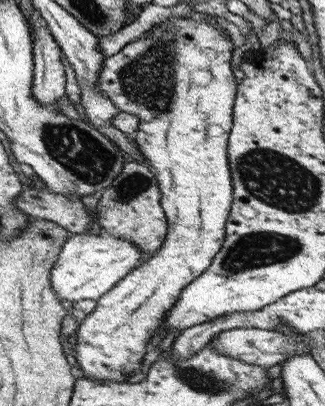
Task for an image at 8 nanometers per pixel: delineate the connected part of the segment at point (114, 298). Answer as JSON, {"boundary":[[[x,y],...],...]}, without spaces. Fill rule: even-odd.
{"boundary":[[[172,17],[164,22],[152,26],[142,36],[125,44],[116,54],[106,58],[100,65],[100,71],[98,71],[98,79],[96,79],[96,86],[101,89],[101,93],[108,97],[108,100],[112,101],[112,104],[118,108],[118,111],[124,113],[134,114],[138,116],[138,127],[133,132],[134,142],[138,144],[138,150],[142,154],[142,158],[148,162],[149,169],[154,172],[156,176],[156,186],[160,190],[160,206],[164,212],[167,230],[160,248],[148,256],[148,258],[142,259],[140,264],[134,269],[131,269],[124,277],[120,278],[116,284],[112,286],[106,293],[96,301],[96,307],[92,313],[88,313],[84,320],[78,324],[76,329],[76,346],[74,347],[74,357],[77,368],[82,372],[83,377],[88,379],[94,379],[94,381],[118,381],[118,383],[131,381],[139,376],[142,360],[144,353],[146,353],[146,343],[152,339],[157,330],[163,325],[166,320],[167,314],[170,309],[175,305],[176,301],[180,296],[180,289],[184,285],[188,285],[190,281],[196,279],[203,273],[204,269],[210,265],[210,261],[219,251],[224,241],[225,236],[225,223],[228,217],[230,204],[232,203],[233,185],[230,177],[230,171],[227,160],[227,139],[228,132],[231,128],[231,109],[236,94],[236,84],[238,82],[238,76],[232,73],[232,67],[230,66],[230,59],[232,59],[232,50],[235,48],[232,46],[232,42],[228,40],[228,36],[224,36],[218,28],[214,28],[208,18],[204,18],[204,22],[195,22],[190,17]]]}

